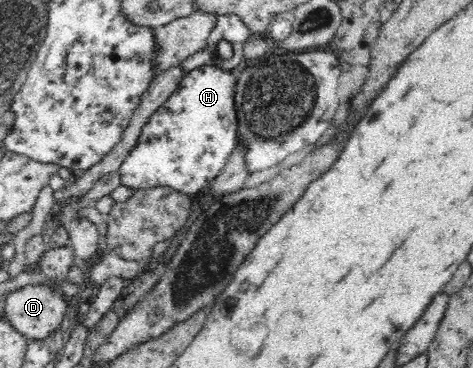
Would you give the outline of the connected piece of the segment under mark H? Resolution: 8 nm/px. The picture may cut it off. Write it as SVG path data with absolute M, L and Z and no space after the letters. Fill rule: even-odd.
M217 62L202 65L186 73L168 100L152 113L148 122L141 128L134 149L120 164L118 172L121 184L136 191L170 187L188 196L200 196L225 167L228 158L238 146L238 113L234 103L236 82L236 74L222 69Z

